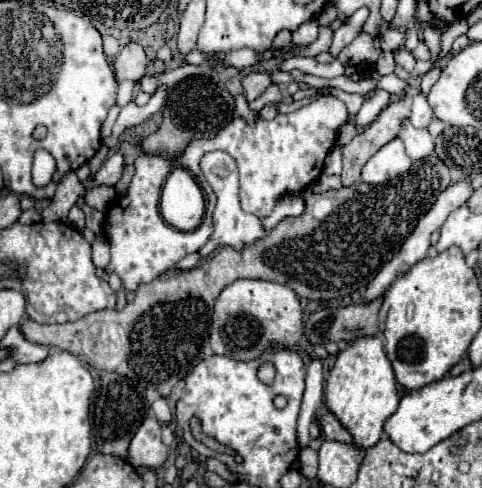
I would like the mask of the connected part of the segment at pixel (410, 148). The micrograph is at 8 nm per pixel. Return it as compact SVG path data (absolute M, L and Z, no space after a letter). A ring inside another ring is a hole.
M409 120L403 122L399 138L403 140L407 156L411 160L423 160L423 158L427 158L433 152L433 138L431 138L431 134L427 130L413 128Z

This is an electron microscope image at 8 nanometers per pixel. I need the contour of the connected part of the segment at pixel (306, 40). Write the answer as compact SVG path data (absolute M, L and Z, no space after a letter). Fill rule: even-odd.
M307 20L303 22L303 26L299 26L299 30L293 30L291 32L293 36L293 44L313 44L319 36L319 26L315 20Z

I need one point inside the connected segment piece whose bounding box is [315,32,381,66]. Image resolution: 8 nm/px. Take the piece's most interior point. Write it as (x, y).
(364, 50)

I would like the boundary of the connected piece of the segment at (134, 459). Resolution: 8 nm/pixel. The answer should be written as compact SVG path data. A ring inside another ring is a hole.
M149 416L131 438L127 460L135 468L159 468L165 464L167 452L169 448L161 442L161 424L153 416Z

